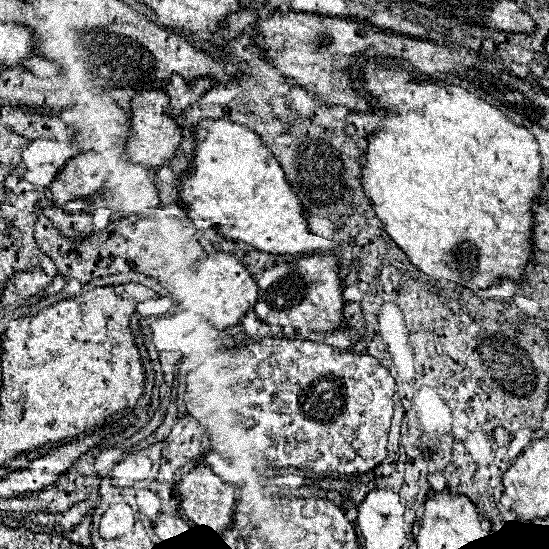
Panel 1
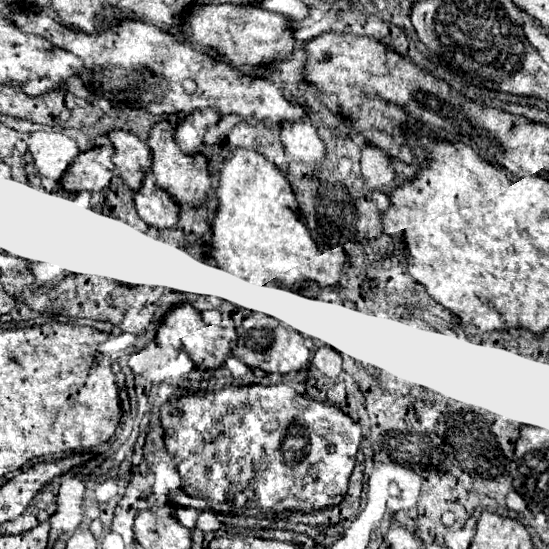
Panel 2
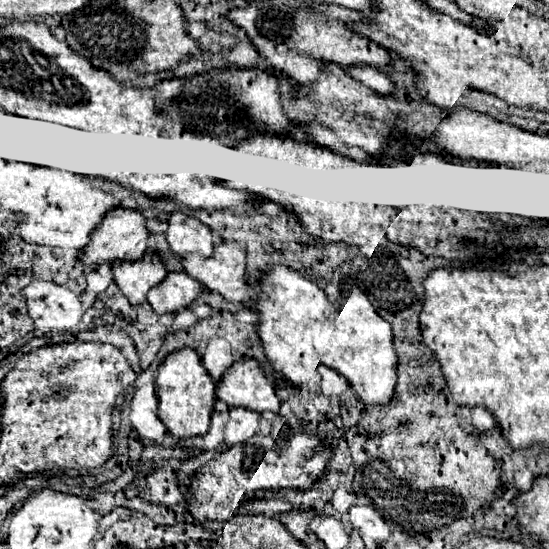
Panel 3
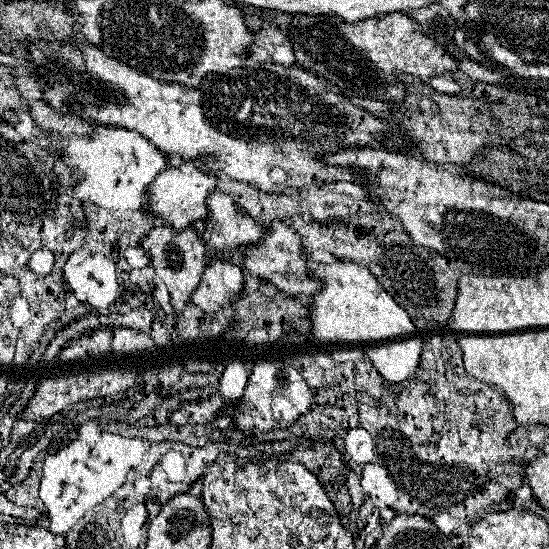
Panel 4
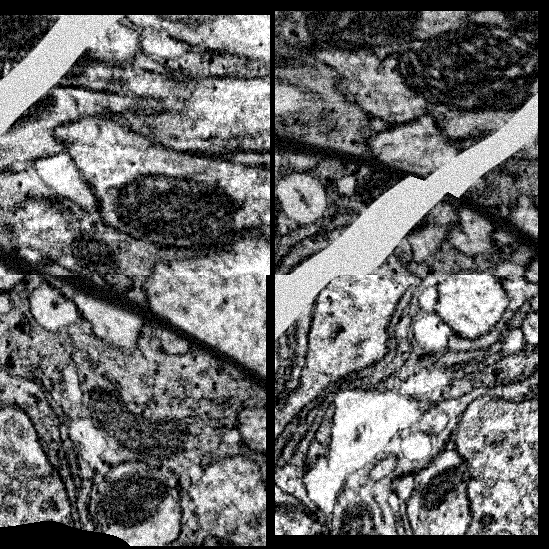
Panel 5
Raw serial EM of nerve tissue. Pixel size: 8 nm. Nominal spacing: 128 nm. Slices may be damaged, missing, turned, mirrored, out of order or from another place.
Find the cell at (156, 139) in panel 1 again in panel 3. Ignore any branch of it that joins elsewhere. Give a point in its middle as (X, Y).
(224, 273)

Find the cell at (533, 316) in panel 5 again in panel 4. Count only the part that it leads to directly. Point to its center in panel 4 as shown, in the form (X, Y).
(277, 394)

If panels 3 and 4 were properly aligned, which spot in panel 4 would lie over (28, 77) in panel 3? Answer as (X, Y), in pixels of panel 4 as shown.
(56, 72)

